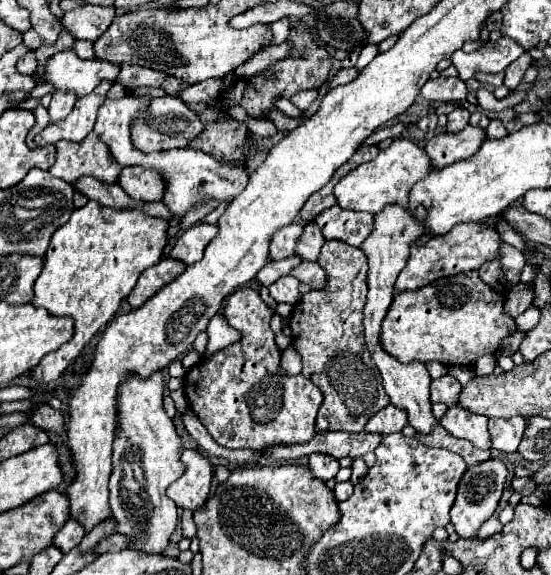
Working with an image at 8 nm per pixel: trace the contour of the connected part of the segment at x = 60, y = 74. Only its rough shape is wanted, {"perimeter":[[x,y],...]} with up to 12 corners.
{"perimeter":[[73,50],[47,58],[43,78],[77,98],[101,80],[115,82],[119,66],[81,60]]}

